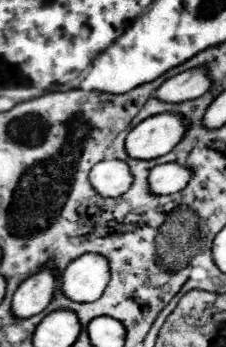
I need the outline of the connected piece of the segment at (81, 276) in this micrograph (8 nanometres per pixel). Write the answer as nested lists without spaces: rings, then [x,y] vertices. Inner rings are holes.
[[[84,254],[68,264],[60,276],[60,290],[72,302],[94,302],[102,296],[110,280],[110,268],[104,256]]]

